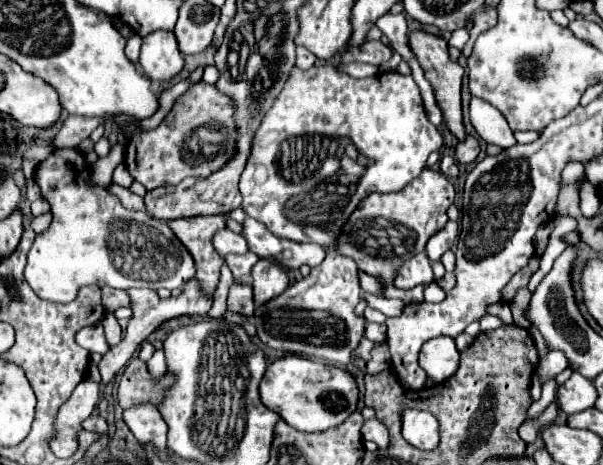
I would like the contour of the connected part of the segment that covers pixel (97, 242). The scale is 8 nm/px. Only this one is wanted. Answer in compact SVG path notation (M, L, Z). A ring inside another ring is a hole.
M77 147L55 149L45 161L41 161L35 169L35 181L41 189L41 197L49 201L53 221L47 231L35 237L35 243L27 257L25 279L31 289L53 303L71 303L79 289L85 285L101 285L101 287L117 287L117 289L177 289L183 287L189 279L195 277L195 263L185 245L173 235L171 227L145 211L129 211L113 197L107 189L93 185L89 181L91 167L85 155Z

